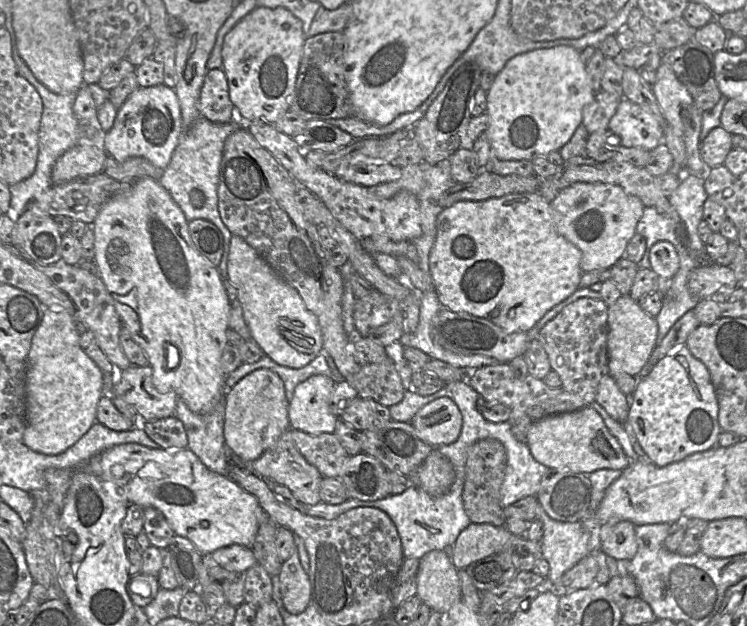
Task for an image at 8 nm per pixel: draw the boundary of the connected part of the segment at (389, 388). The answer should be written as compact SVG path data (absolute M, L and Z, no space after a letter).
M390 357L380 363L361 366L355 375L348 376L345 380L354 387L359 397L372 399L388 408L400 403L406 391Z

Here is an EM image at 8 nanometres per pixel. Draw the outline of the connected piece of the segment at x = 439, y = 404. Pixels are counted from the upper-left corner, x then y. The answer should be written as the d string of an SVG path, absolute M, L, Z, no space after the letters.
M440 397L422 407L410 423L423 442L438 447L457 440L463 418L452 399Z

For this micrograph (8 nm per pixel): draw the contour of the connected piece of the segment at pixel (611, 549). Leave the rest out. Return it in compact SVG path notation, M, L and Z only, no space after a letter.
M626 520L603 524L598 529L598 548L616 560L632 560L638 549L635 525Z

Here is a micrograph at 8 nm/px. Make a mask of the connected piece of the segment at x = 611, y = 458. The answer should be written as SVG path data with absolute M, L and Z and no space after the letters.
M591 405L533 423L527 432L526 445L536 461L562 471L589 474L598 469L624 470L631 463L601 415Z

